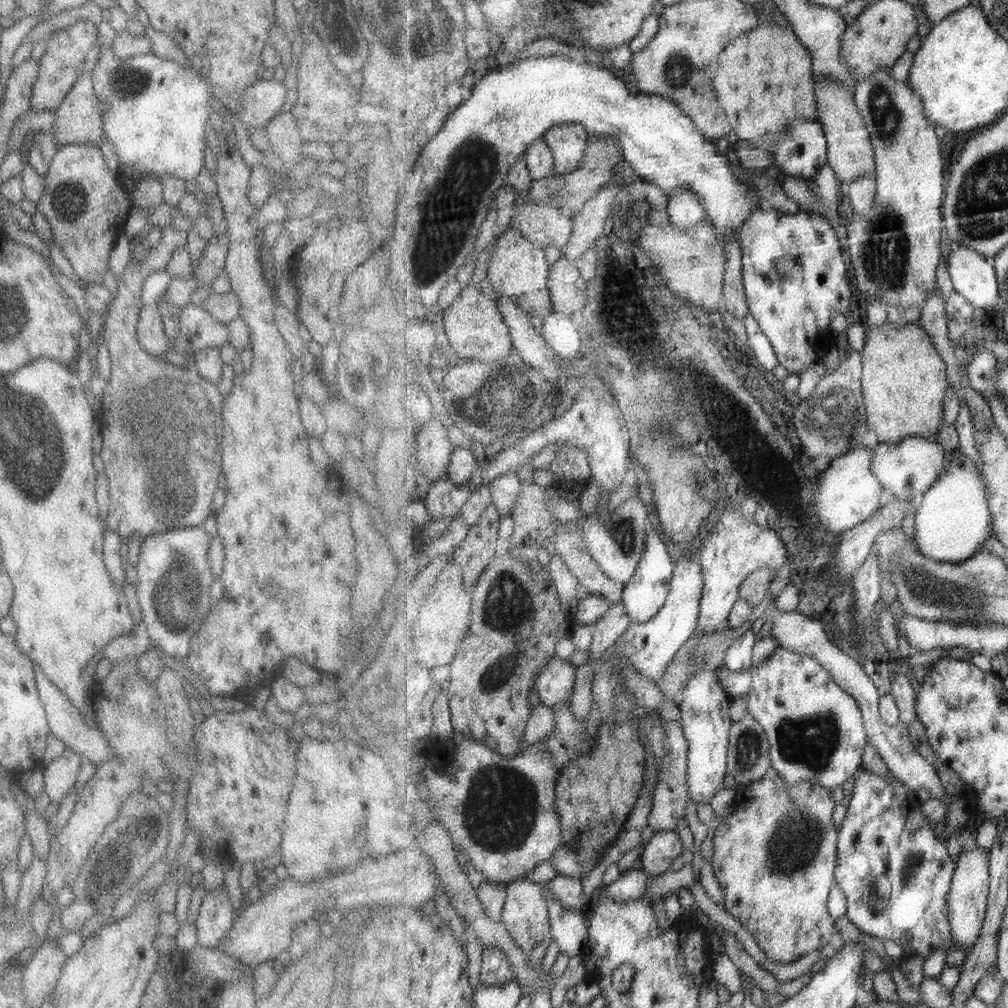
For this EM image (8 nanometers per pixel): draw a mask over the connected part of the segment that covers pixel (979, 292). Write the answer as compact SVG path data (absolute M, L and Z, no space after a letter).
M952 246L947 270L953 290L973 306L998 309L1002 305L1000 284L994 263L969 246Z

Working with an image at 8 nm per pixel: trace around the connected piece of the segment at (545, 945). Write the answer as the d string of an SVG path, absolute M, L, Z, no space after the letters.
M526 876L508 885L508 895L501 921L511 934L512 939L517 941L517 944L528 956L530 966L541 966L541 962L543 962L543 958L545 958L545 954L553 942L551 926L549 926L549 920L551 920L549 914L549 903L544 897L542 883L535 883Z

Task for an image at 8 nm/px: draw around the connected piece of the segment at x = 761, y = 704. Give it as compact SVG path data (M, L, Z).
M779 647L773 656L751 669L753 684L747 695L746 710L766 730L771 745L772 767L784 778L785 783L795 787L802 782L818 782L833 791L853 778L863 764L864 748L869 742L866 723L862 707L834 681L830 670L813 654L799 654L785 647Z

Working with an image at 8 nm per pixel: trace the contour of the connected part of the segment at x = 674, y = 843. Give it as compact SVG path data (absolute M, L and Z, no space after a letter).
M657 833L643 843L643 853L638 859L647 875L659 876L674 869L673 862L683 854L683 844L678 833Z

